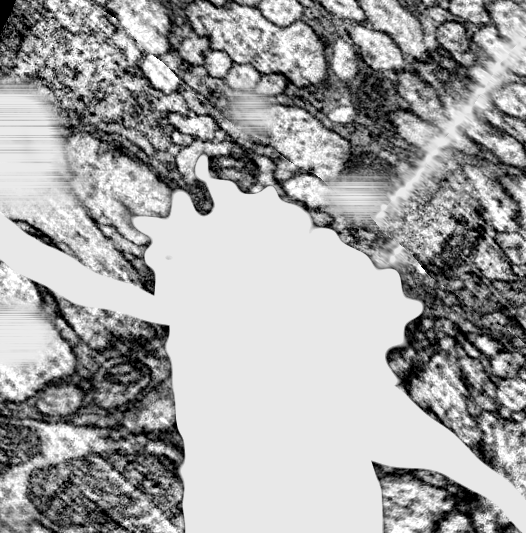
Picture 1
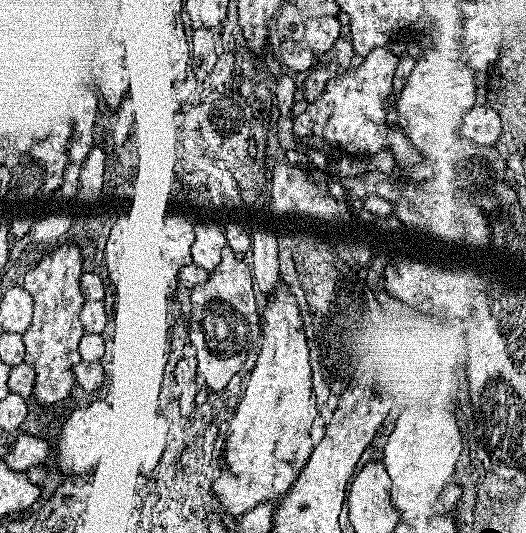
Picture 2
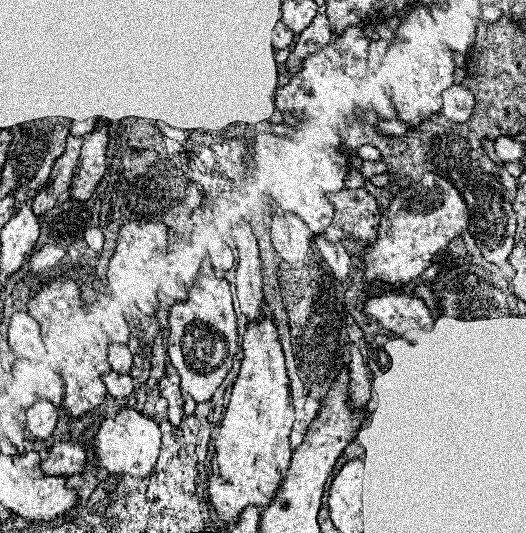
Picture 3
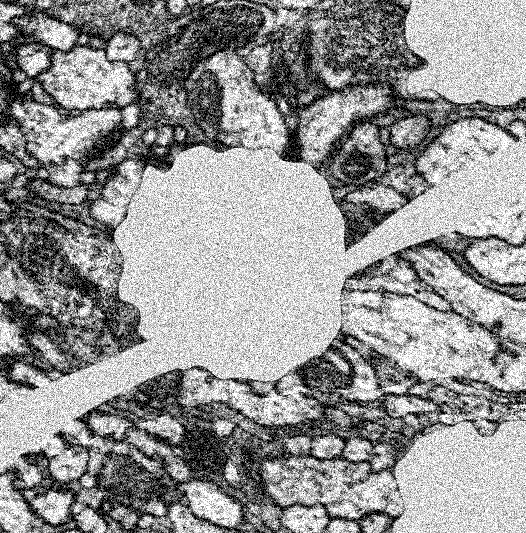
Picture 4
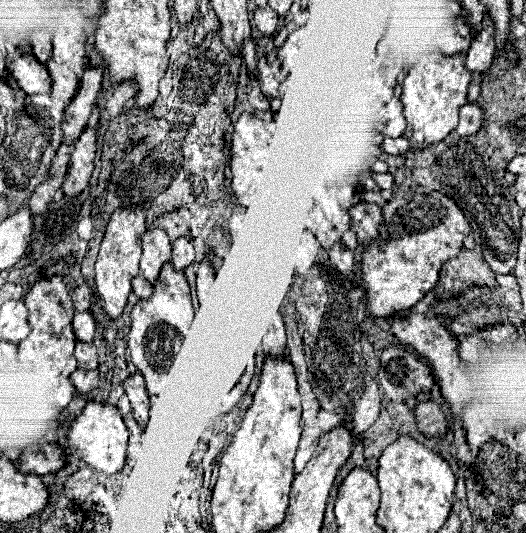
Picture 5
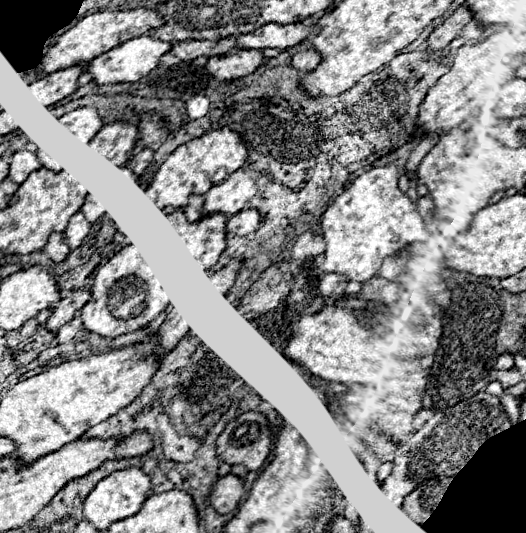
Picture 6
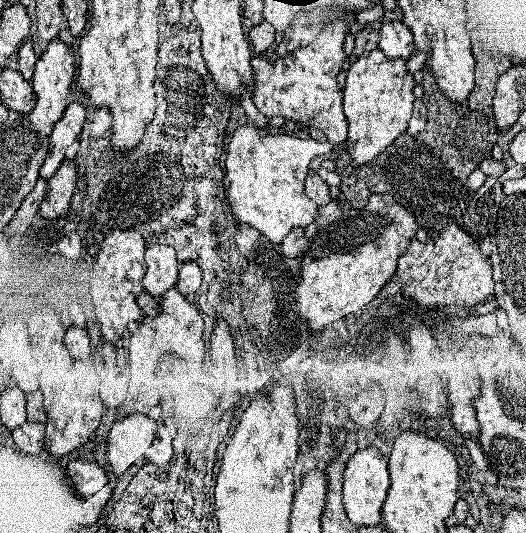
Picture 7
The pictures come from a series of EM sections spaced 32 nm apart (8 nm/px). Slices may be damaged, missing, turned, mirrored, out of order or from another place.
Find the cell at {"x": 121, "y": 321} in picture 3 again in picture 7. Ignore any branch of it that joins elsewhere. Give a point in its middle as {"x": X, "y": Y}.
{"x": 77, "y": 341}

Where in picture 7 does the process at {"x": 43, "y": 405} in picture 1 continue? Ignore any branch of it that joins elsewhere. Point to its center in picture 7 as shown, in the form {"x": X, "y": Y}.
{"x": 435, "y": 402}

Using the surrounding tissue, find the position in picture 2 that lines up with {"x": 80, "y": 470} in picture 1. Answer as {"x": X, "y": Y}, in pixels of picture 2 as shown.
{"x": 510, "y": 318}

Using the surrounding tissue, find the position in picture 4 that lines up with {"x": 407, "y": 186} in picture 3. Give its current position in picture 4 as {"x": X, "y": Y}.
{"x": 191, "y": 105}

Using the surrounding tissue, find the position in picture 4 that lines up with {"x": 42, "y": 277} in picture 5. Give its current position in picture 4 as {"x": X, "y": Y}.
{"x": 264, "y": 482}

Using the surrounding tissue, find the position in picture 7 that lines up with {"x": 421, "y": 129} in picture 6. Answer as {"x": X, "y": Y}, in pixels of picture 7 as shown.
{"x": 231, "y": 83}

